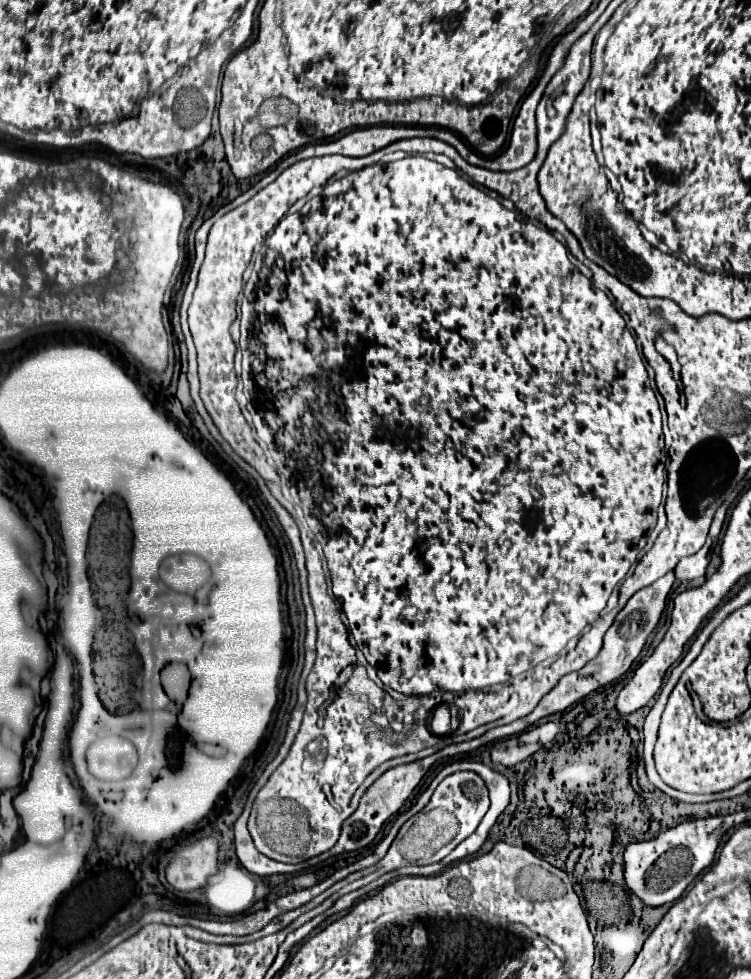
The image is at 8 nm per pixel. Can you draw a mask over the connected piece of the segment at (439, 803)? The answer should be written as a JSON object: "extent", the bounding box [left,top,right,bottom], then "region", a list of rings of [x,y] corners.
{"extent":[424,772,489,848],"region":[[[455,772],[437,786],[431,802],[424,808],[445,808],[455,812],[455,818],[459,820],[459,836],[447,844],[447,848],[455,848],[461,840],[475,832],[485,812],[489,810],[489,790],[479,774]]]}

